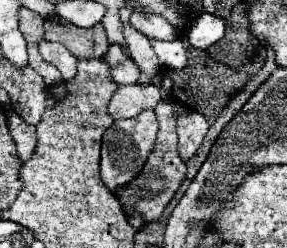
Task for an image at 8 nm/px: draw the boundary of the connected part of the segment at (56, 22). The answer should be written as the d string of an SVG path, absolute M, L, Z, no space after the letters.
M50 17L44 23L46 27L46 39L62 43L74 57L78 59L100 59L106 55L106 33L102 23L90 27L90 29L80 29L74 27L72 23L66 23L60 17Z

